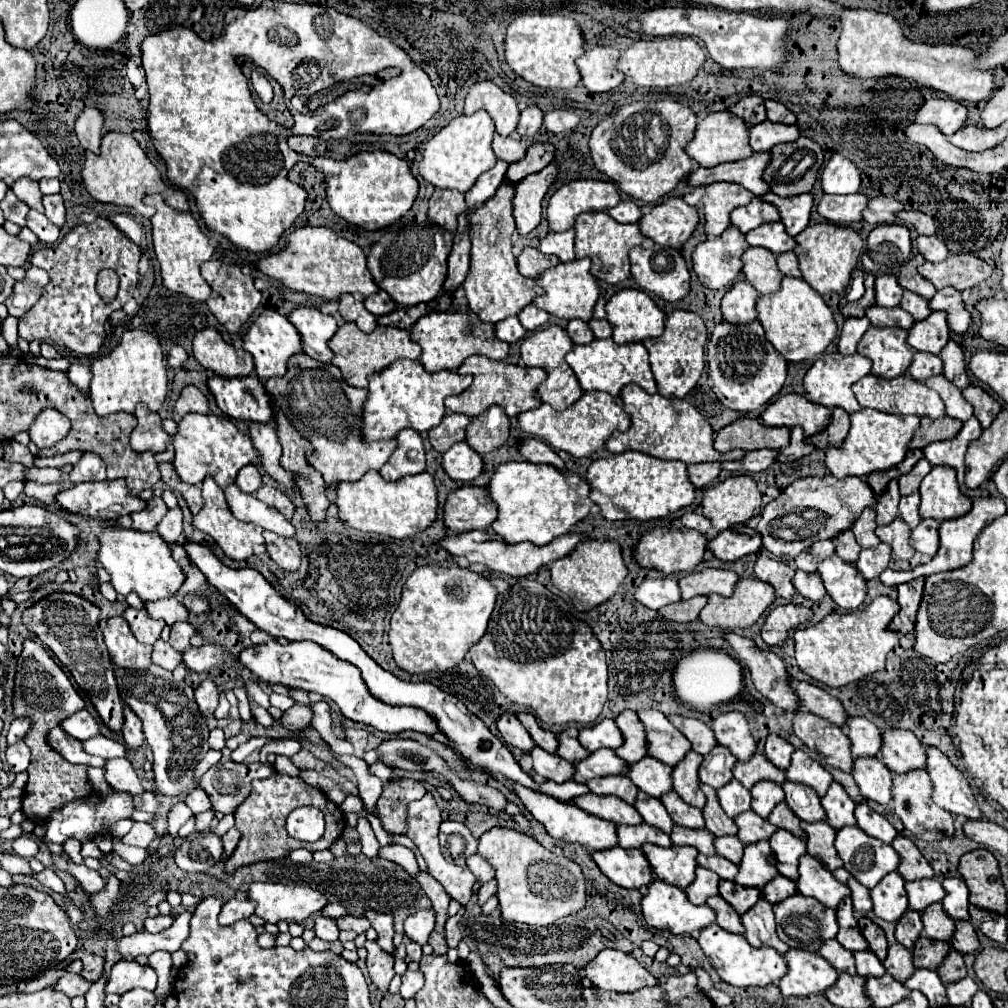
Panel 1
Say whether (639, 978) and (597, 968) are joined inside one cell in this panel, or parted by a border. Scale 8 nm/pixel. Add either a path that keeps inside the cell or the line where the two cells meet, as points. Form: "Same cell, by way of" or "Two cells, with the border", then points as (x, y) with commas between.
Same cell, by way of (619, 972)

